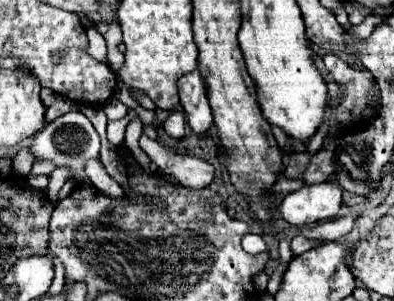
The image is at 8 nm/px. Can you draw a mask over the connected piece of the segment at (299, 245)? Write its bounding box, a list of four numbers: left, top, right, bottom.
[291,236,321,256]

